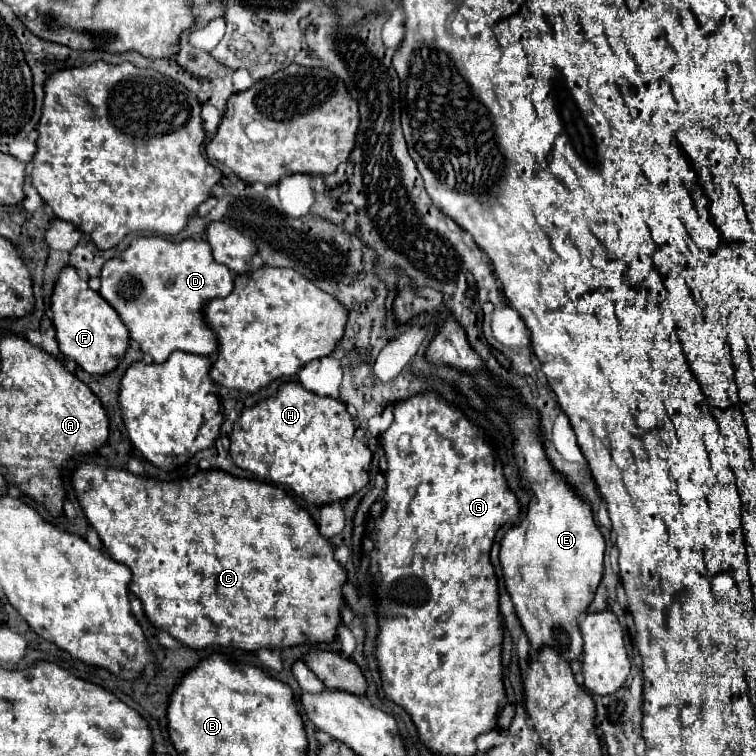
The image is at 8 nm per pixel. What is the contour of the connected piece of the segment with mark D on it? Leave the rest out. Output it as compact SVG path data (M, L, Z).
M136 237L120 257L104 263L100 279L100 295L114 307L114 311L118 311L118 317L130 331L130 339L138 341L142 353L148 353L156 363L166 361L172 351L194 355L212 355L218 351L216 333L204 321L204 305L210 299L230 295L234 275L226 269L226 265L218 265L214 261L212 249L206 241L186 239L182 243L172 243L162 237Z

